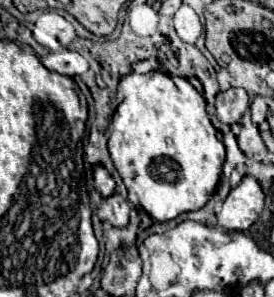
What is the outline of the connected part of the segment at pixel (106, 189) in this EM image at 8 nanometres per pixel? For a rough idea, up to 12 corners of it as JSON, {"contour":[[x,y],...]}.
{"contour":[[103,165],[95,167],[95,189],[103,199],[115,193],[115,181]]}

